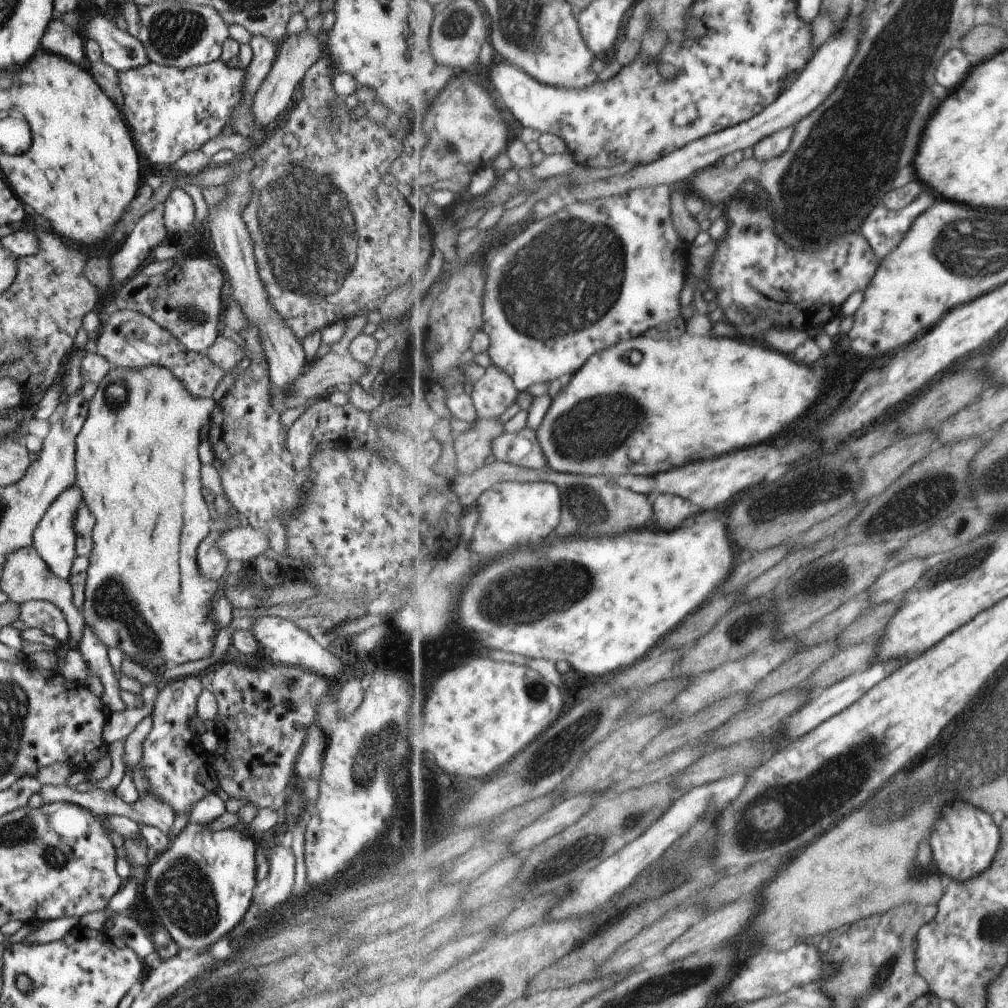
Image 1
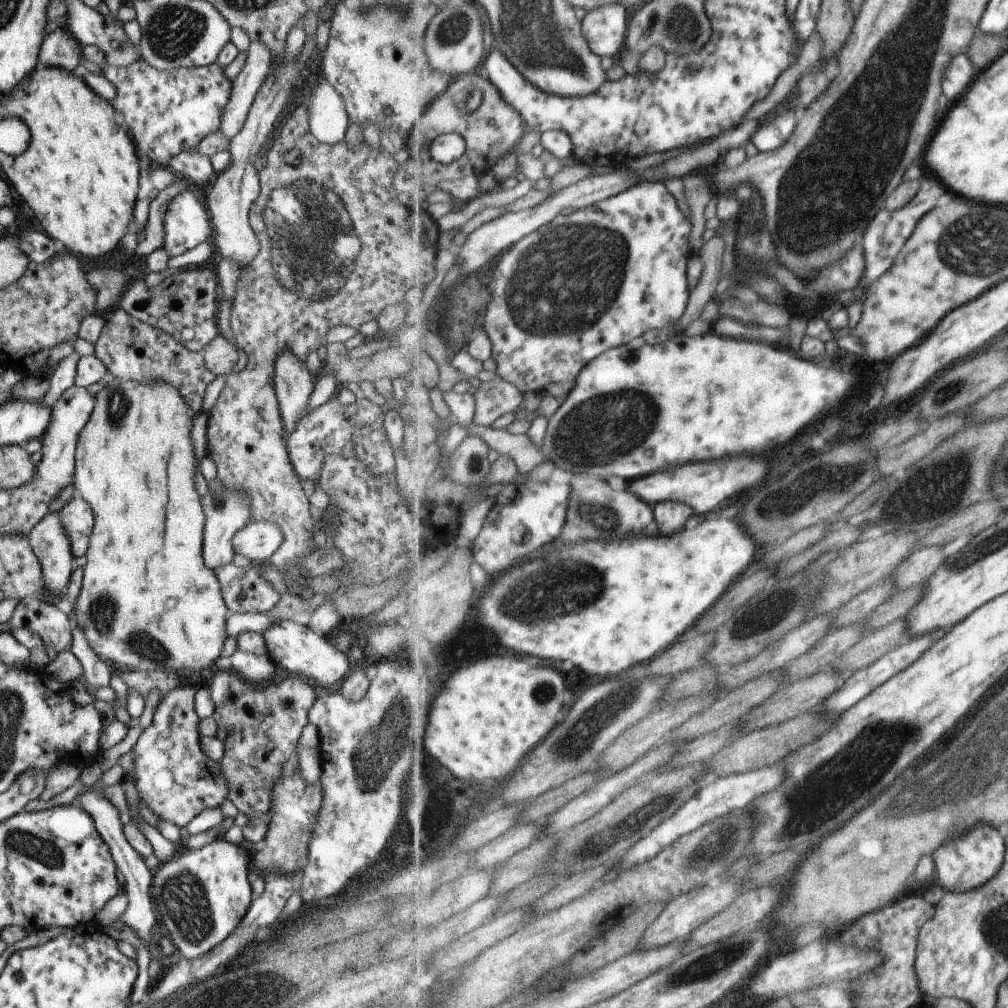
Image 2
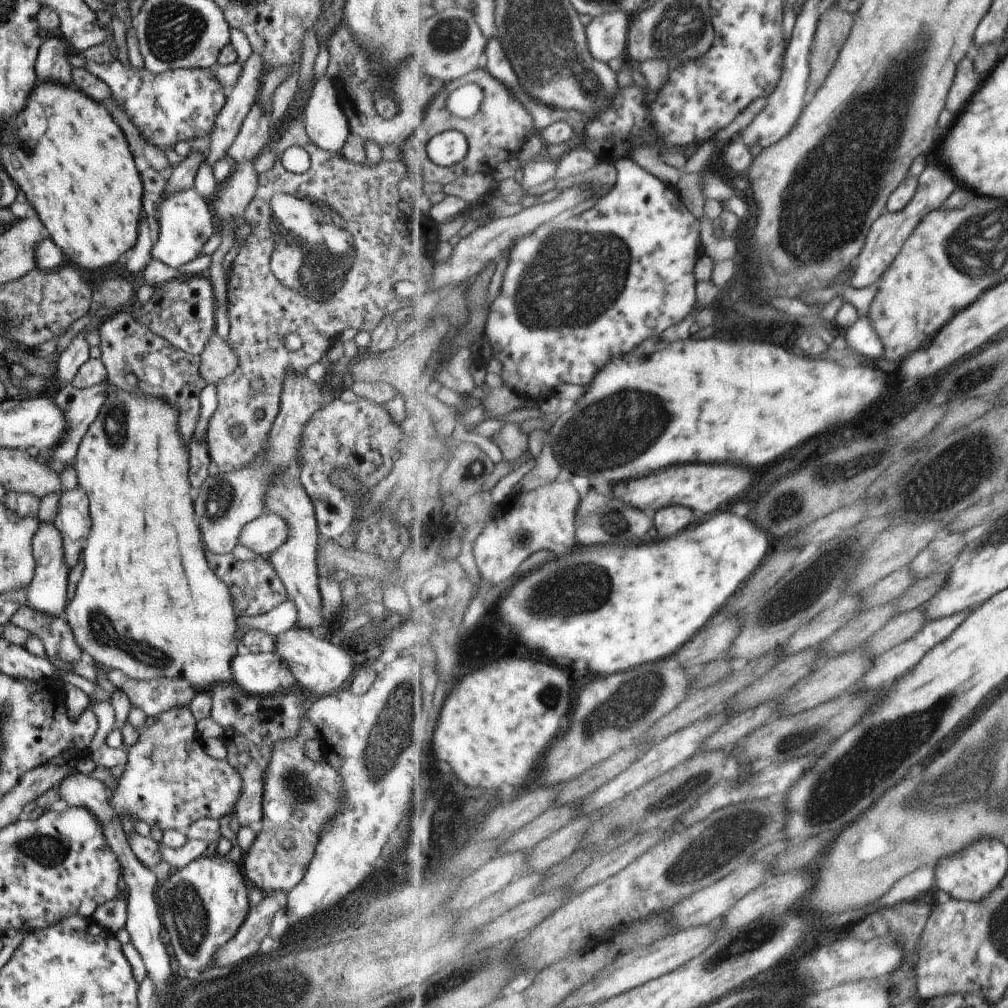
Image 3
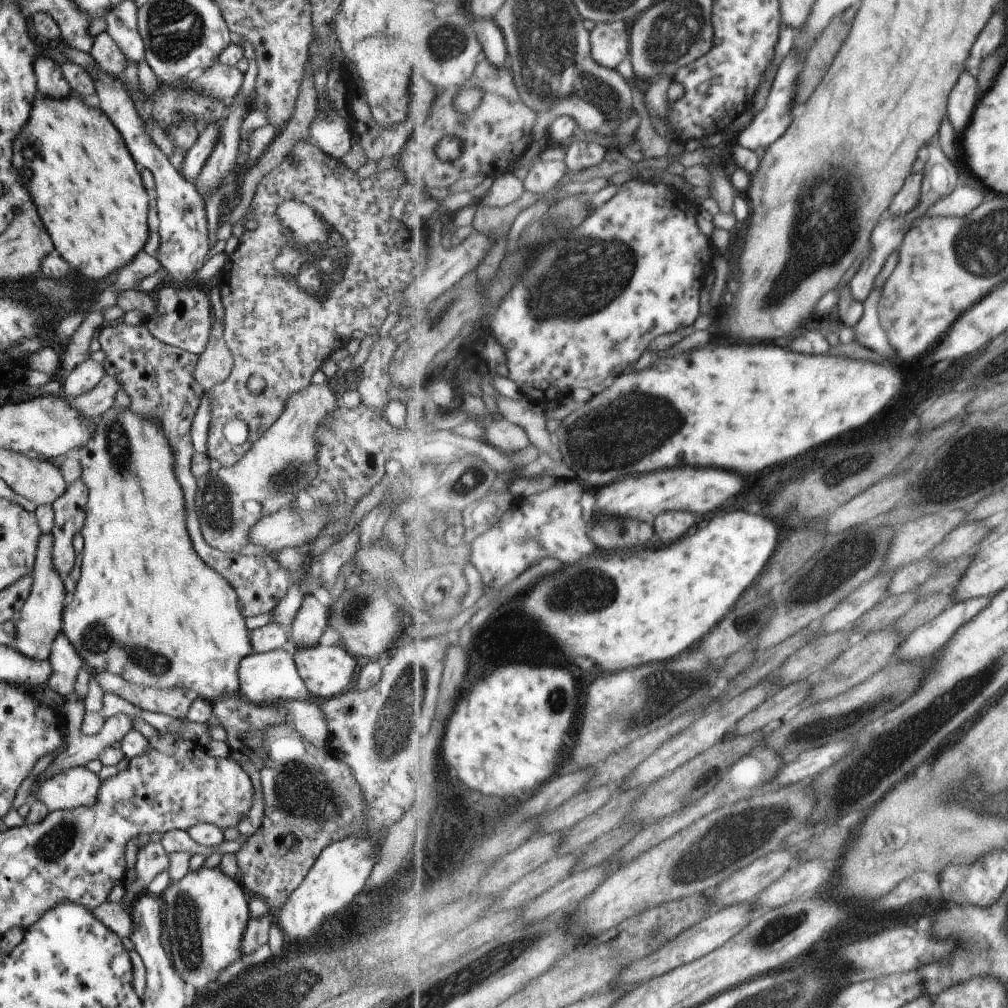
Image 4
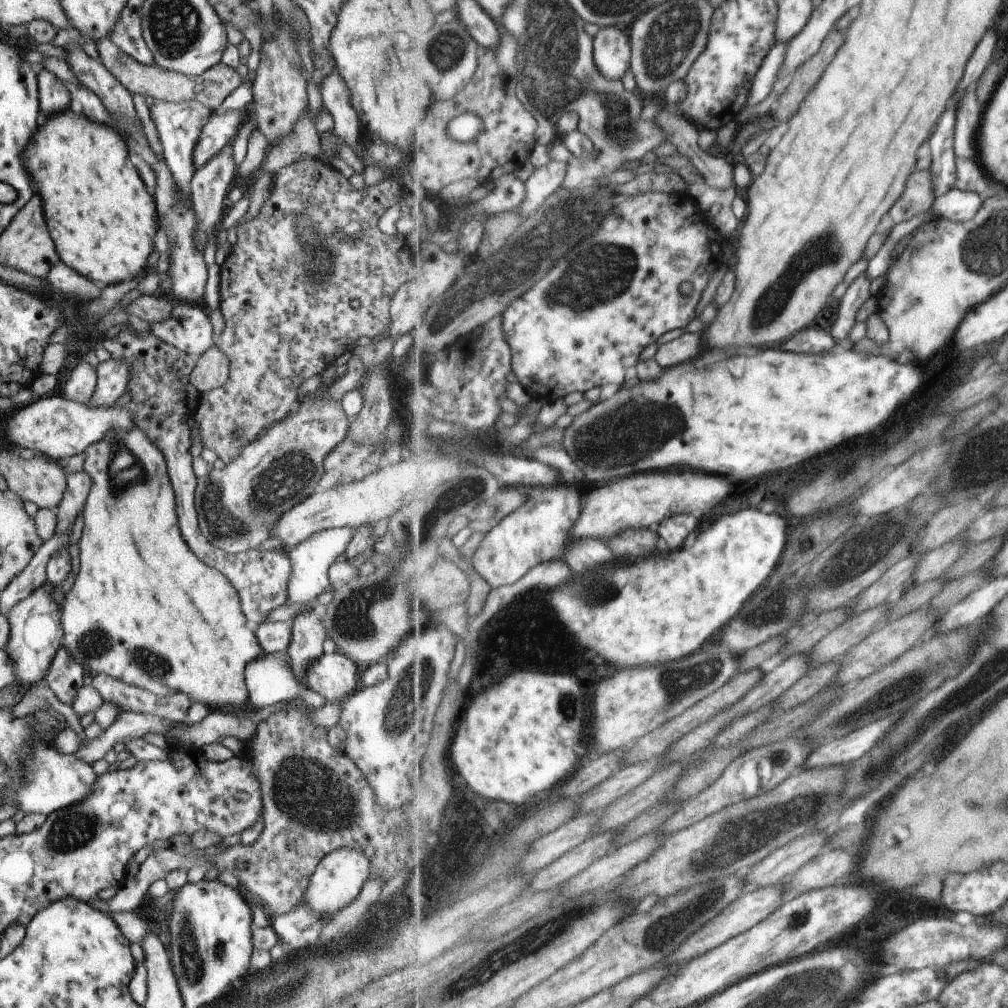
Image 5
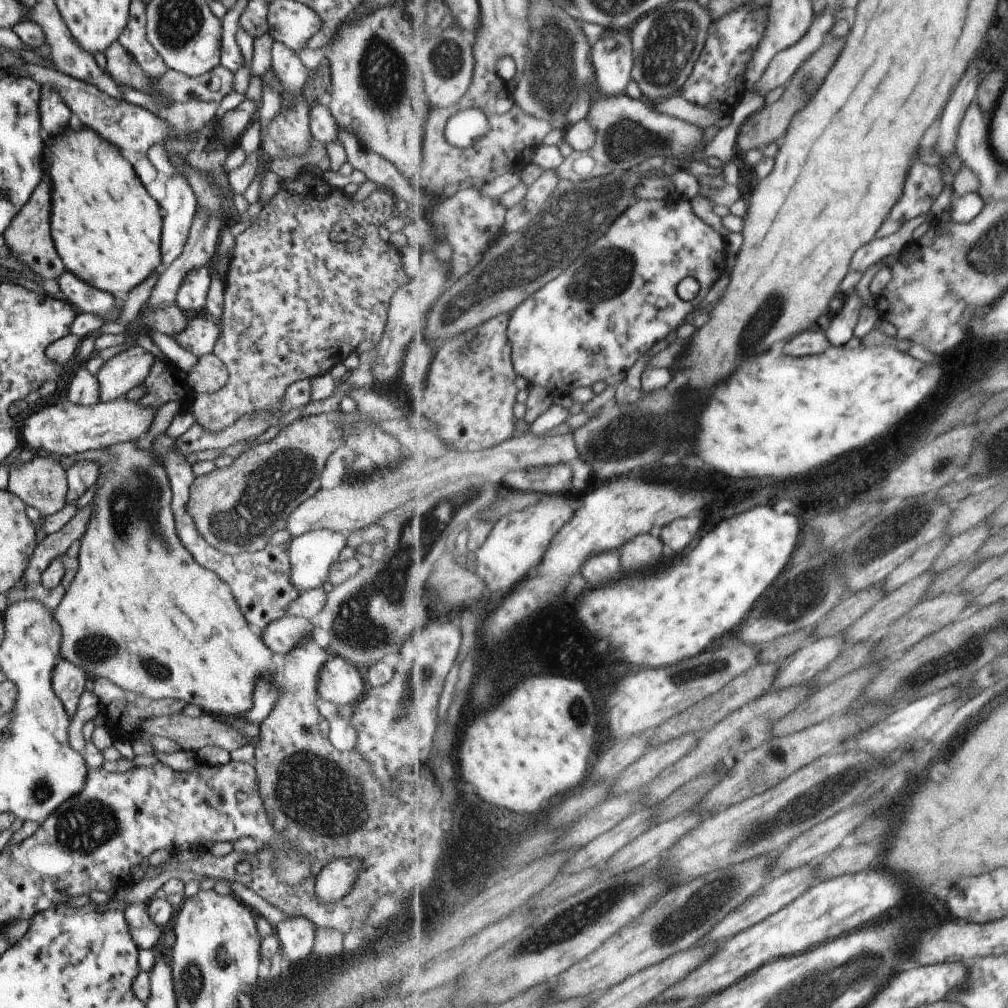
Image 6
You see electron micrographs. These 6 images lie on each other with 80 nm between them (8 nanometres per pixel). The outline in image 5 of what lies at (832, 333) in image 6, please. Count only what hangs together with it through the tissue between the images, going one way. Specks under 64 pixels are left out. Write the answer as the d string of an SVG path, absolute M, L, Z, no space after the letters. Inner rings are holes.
M861 273L847 288L838 302L838 314L831 327L831 334L835 340L843 340L849 336L851 328L855 326L858 310L871 298L871 280L867 274Z

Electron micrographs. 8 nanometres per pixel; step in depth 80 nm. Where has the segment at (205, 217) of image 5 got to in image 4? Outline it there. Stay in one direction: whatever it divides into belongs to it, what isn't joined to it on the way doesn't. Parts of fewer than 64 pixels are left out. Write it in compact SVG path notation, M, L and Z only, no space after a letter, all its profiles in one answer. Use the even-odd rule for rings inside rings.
M235 95L227 105L229 114L218 121L218 137L194 181L189 181L198 192L211 192L218 187L220 180L229 179L233 164L238 156L238 134L241 121L251 109L252 102Z

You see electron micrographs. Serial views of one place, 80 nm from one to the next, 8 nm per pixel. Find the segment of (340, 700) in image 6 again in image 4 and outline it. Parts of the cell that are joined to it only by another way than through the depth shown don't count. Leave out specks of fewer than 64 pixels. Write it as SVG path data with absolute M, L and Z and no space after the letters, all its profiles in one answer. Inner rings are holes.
M320 643L310 647L298 646L291 654L298 677L308 694L318 700L324 700L348 691L353 687L355 672L359 662L347 651L344 651L340 644L324 646Z

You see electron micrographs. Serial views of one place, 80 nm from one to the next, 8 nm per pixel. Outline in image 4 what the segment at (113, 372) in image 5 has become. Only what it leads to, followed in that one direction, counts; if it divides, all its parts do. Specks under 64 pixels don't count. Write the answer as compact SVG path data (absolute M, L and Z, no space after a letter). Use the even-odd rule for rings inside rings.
M109 375L105 376L91 390L79 396L61 394L71 407L86 419L92 419L93 423L99 420L104 410L107 410L113 404L115 391L119 389L118 382Z

